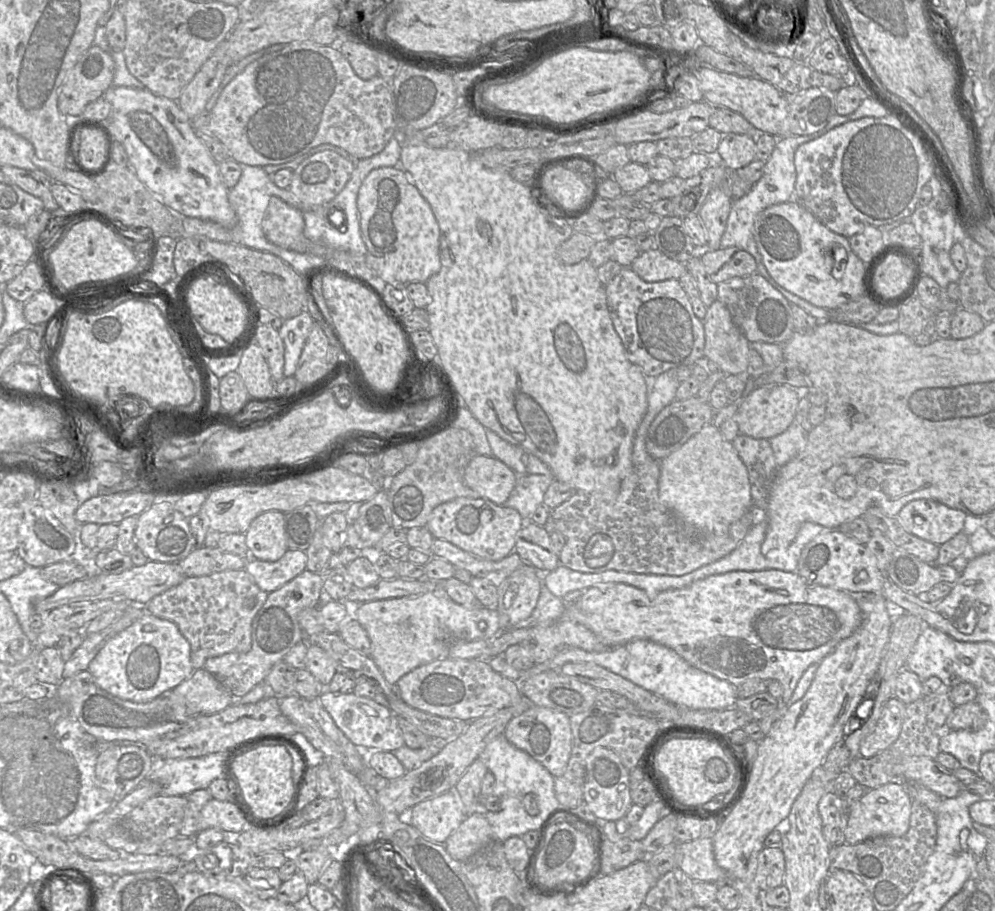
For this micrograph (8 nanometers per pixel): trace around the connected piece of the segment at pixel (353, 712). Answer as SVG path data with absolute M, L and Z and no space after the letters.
M324 690L318 697L323 708L329 713L336 726L355 745L395 751L405 745L397 716L389 707L376 703L373 699L356 696L354 693L341 694Z

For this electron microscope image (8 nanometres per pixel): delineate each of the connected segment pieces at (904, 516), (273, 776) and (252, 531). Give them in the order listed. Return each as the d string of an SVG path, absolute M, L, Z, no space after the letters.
M930 499L909 502L898 519L907 532L938 546L970 527L965 512Z
M280 745L255 747L232 758L230 770L239 785L243 800L256 818L270 819L287 807L293 793L292 765L293 760L287 748Z
M267 511L257 516L245 533L251 558L274 562L288 550L285 532L285 514Z

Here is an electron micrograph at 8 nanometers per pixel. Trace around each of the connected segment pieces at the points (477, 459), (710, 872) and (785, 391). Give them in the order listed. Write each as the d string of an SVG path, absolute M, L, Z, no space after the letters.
M476 454L464 472L464 482L481 497L504 505L515 487L517 474L494 455Z
M700 838L676 843L676 865L693 881L723 884L728 881L726 872L715 861L712 838Z
M789 385L756 386L735 414L739 433L755 439L771 439L783 433L794 421L801 397L799 389Z

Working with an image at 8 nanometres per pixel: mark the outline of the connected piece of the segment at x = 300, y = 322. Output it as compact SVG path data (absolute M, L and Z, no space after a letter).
M308 311L283 320L278 330L284 343L284 377L294 376L305 342L313 328L314 319Z

